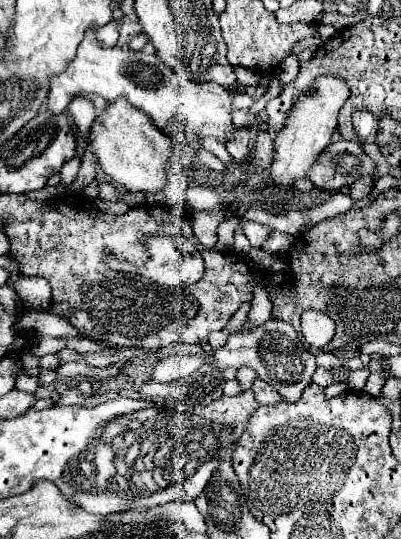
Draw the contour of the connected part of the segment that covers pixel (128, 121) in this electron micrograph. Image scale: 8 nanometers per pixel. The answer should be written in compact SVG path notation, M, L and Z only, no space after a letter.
M117 99L117 103L107 105L107 109L97 115L91 125L91 137L91 147L99 159L101 169L123 189L157 193L167 183L165 165L173 155L173 143L143 111L129 105L125 99Z

